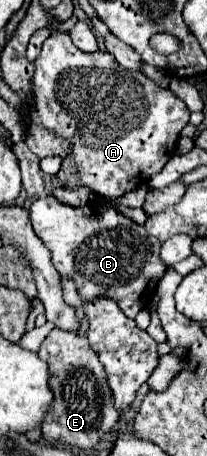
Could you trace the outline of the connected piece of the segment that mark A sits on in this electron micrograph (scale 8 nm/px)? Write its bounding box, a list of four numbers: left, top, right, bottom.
[24,24,190,198]

